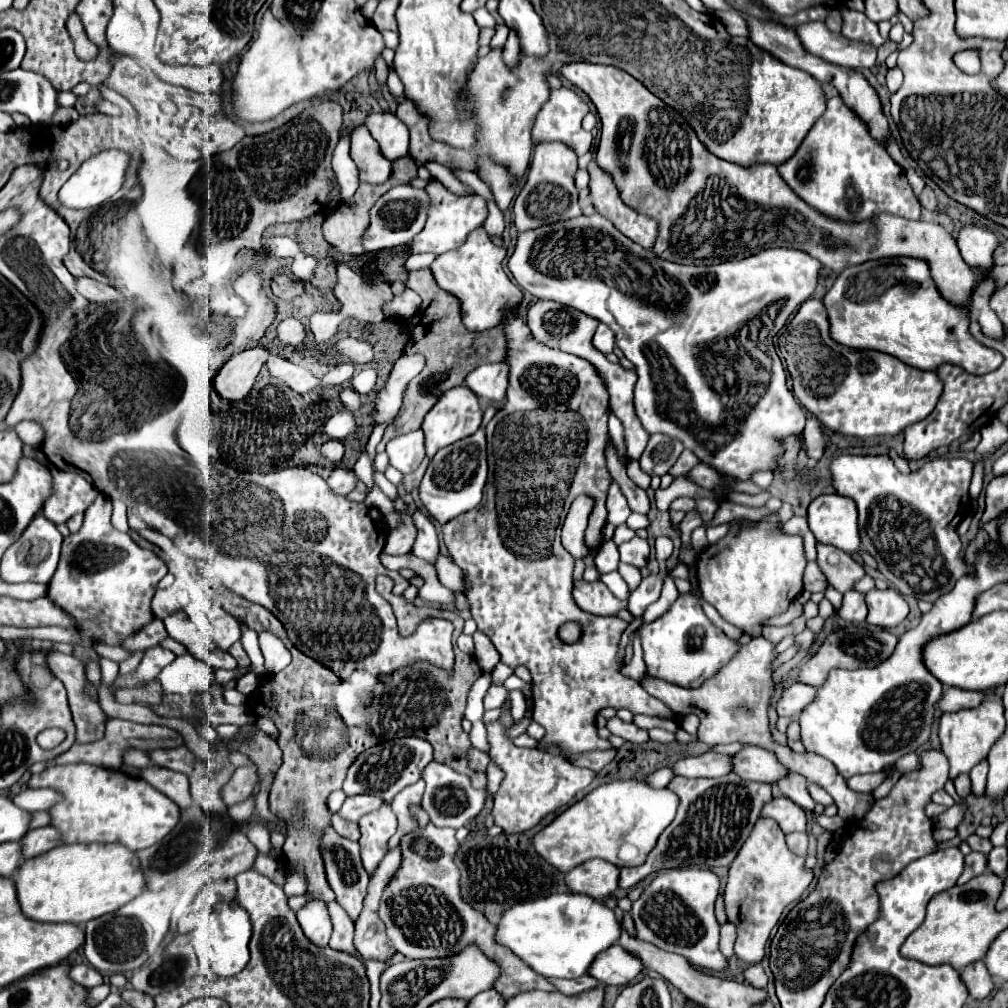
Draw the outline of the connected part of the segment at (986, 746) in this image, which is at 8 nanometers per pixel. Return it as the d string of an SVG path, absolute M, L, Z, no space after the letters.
M986 691L986 699L976 709L962 709L958 713L944 713L940 719L940 747L944 755L950 761L950 779L956 779L960 773L972 771L980 759L986 759L992 743L1000 739L1004 733L1004 707L1002 707L1002 695L994 691Z

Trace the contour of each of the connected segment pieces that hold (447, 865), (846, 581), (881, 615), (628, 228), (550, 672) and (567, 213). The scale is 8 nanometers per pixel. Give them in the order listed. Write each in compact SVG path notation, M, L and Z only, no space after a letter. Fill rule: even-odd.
M428 823L426 829L414 829L402 837L400 847L404 861L396 873L396 881L384 889L378 909L392 947L404 957L426 959L448 957L462 951L468 943L476 943L490 959L500 965L502 975L494 987L504 997L514 997L532 989L554 991L554 987L542 975L536 975L532 967L528 967L522 959L516 959L508 947L500 947L500 943L496 943L496 925L488 923L484 913L472 909L472 905L466 903L460 895L460 871L454 863L460 845L454 835L456 831L450 827L440 829Z
M818 543L818 565L822 569L822 573L826 575L828 583L840 591L840 593L846 593L846 591L852 591L854 589L854 583L860 581L860 577L864 577L864 567L854 561L848 553L832 547L832 545L824 545L824 543Z
M872 589L866 593L866 605L868 605L868 623L878 625L884 629L892 629L900 625L908 615L908 603L896 589Z
M590 161L588 171L590 171L592 203L598 209L598 213L608 217L616 225L616 229L624 233L628 239L636 241L644 249L652 249L658 237L656 219L648 219L648 215L632 211L632 207L628 207L620 199L620 191L616 191L616 183L608 179L608 173L596 167L596 161Z
M484 229L472 231L466 243L456 251L448 251L438 255L432 263L432 273L436 283L456 295L462 301L462 323L470 331L484 331L498 325L506 319L506 335L508 335L508 357L510 363L510 385L506 393L506 401L502 409L494 415L494 419L486 425L486 441L488 441L488 483L484 503L476 511L476 533L450 533L450 523L444 525L444 543L448 555L440 555L436 561L436 571L444 587L450 591L462 591L464 583L468 583L468 591L464 591L470 613L478 623L478 629L490 637L494 647L500 653L500 661L512 669L524 665L532 673L532 719L546 729L544 739L538 741L536 749L546 749L550 745L558 747L564 759L570 759L578 753L588 751L606 751L610 743L596 735L594 717L602 707L628 709L634 715L656 715L656 717L674 717L674 713L658 699L648 695L644 687L622 675L624 663L620 663L618 647L620 637L626 631L628 623L618 617L594 617L586 611L580 611L572 599L572 571L574 557L560 543L560 529L566 519L566 513L572 501L578 495L588 495L594 499L594 509L590 515L590 525L586 529L584 543L588 549L596 549L602 541L602 529L606 525L606 495L612 485L612 475L606 465L606 449L610 445L608 433L608 387L604 387L604 379L600 379L598 371L586 359L576 355L566 355L564 351L556 351L552 347L544 347L544 343L532 339L525 317L519 315L522 302L522 291L510 283L508 275L502 269L502 261L506 257L506 249L494 247L488 233ZM576 411L582 415L580 423L568 423L566 413ZM574 621L582 625L582 635L576 643L564 643L558 637L560 625Z
M540 143L534 147L532 165L528 171L526 185L516 197L514 203L514 223L518 231L536 229L542 225L566 221L572 217L580 217L582 209L578 205L578 189L574 185L574 173L578 171L576 153L564 143Z

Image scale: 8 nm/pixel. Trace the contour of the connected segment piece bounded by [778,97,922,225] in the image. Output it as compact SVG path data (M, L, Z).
M840 97L828 99L826 113L812 125L812 129L800 143L798 151L786 163L778 165L778 171L782 179L790 185L790 189L800 199L804 199L812 209L822 211L822 215L828 215L842 223L854 225L854 223L870 221L880 213L890 213L912 221L922 219L922 205L912 193L912 187L904 175L904 169L886 153L882 145L876 143L876 139L872 139L868 125Z

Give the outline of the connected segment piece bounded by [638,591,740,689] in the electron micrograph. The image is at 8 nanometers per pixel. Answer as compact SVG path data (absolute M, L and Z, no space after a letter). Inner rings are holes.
M694 591L682 593L662 617L650 625L642 625L638 635L642 641L648 675L654 677L654 673L658 673L662 679L668 679L676 677L678 673L680 683L684 683L680 687L686 689L700 687L706 679L710 679L710 675L716 675L716 671L720 671L720 667L724 667L724 663L728 663L740 649L738 639L730 639L706 617L700 595Z

